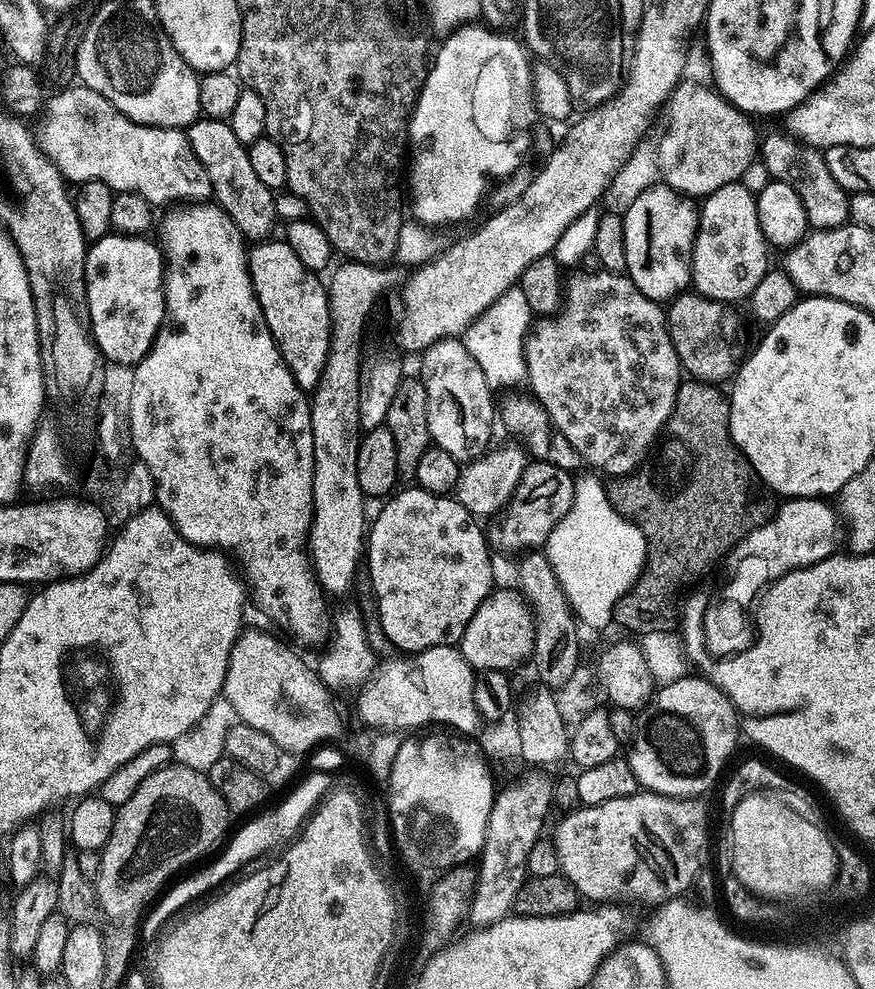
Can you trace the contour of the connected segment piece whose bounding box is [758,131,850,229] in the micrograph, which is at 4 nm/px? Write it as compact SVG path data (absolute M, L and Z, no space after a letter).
M781 132L770 133L758 144L759 159L766 166L769 177L786 182L786 186L791 186L794 194L802 198L802 210L806 210L806 218L813 229L837 228L849 223L849 193L842 186L838 186L838 182L834 182L834 174L830 174L826 166L823 151Z

